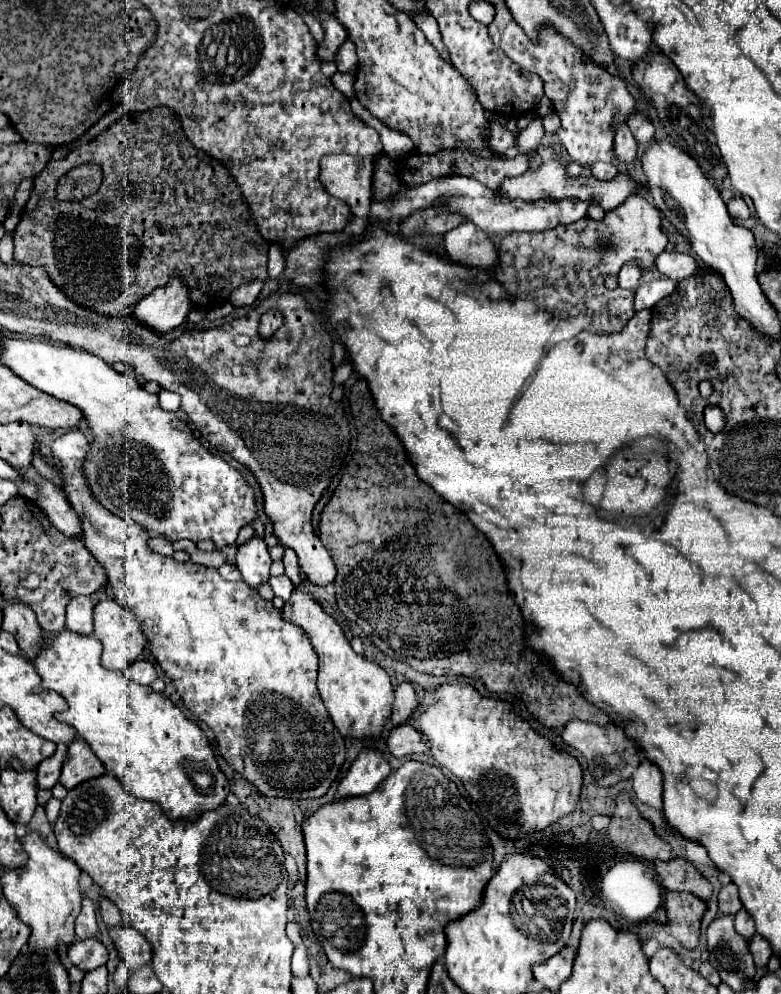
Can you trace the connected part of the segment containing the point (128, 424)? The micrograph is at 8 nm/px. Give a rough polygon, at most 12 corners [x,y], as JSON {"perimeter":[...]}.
{"perimeter":[[3,334],[83,412],[93,496],[149,536],[235,544],[255,490],[133,374]]}

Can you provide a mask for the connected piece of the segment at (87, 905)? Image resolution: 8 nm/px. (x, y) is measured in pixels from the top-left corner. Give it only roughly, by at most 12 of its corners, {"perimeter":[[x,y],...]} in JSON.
{"perimeter":[[83,898],[81,914],[75,922],[79,940],[95,938],[99,934],[95,922],[95,906]]}

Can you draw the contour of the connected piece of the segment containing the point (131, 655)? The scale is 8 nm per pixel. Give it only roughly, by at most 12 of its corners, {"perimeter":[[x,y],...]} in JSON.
{"perimeter":[[115,600],[93,610],[101,664],[125,672],[145,648],[139,624]]}

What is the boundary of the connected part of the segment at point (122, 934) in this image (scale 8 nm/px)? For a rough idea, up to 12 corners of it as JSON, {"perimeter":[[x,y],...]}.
{"perimeter":[[127,924],[109,928],[131,970],[153,958],[151,946]]}

